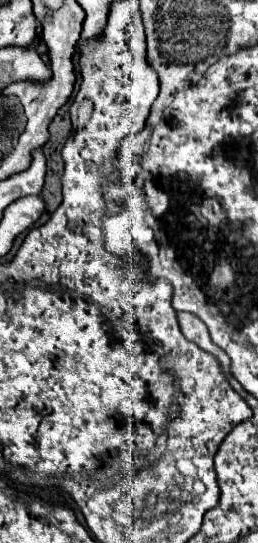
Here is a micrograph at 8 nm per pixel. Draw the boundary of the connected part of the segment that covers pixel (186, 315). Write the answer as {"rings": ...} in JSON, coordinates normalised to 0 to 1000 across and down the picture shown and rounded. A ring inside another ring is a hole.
{"rings":[[[694,575],[686,586],[694,586],[702,611],[725,619],[725,626],[756,630],[764,637],[779,637],[779,645],[810,648],[818,656],[841,656],[841,667],[849,667],[849,674],[864,678],[864,689],[872,689],[872,681],[888,681],[895,663],[872,659],[872,648],[818,630],[810,611],[802,611],[802,600],[795,600],[756,578],[740,578],[740,575]],[[872,667],[880,667],[880,670],[872,670]]]}

